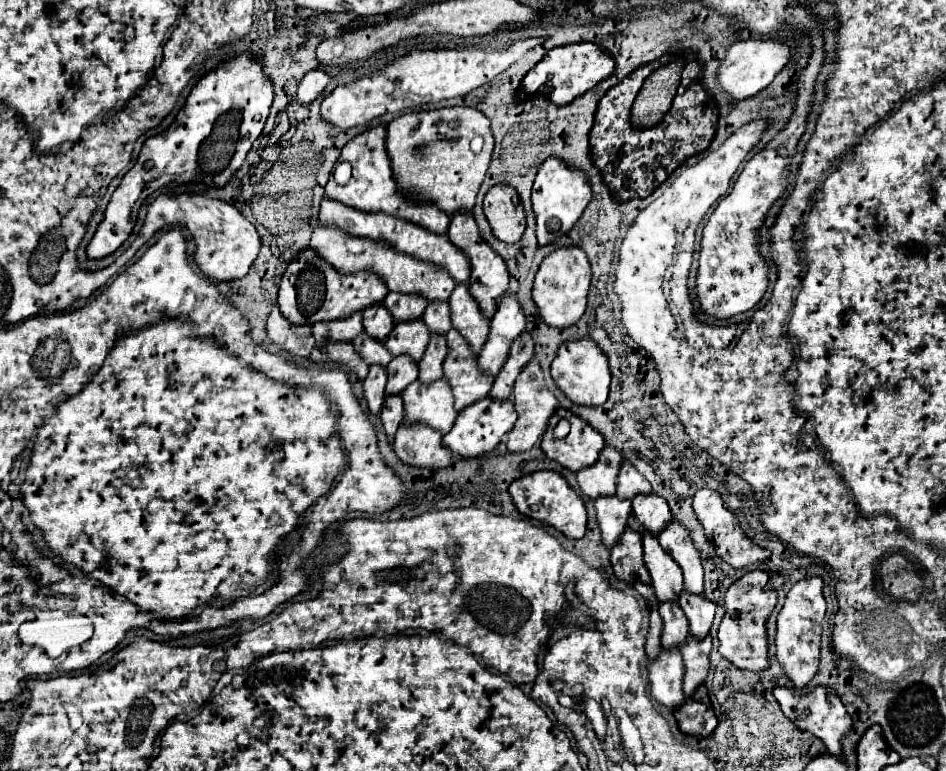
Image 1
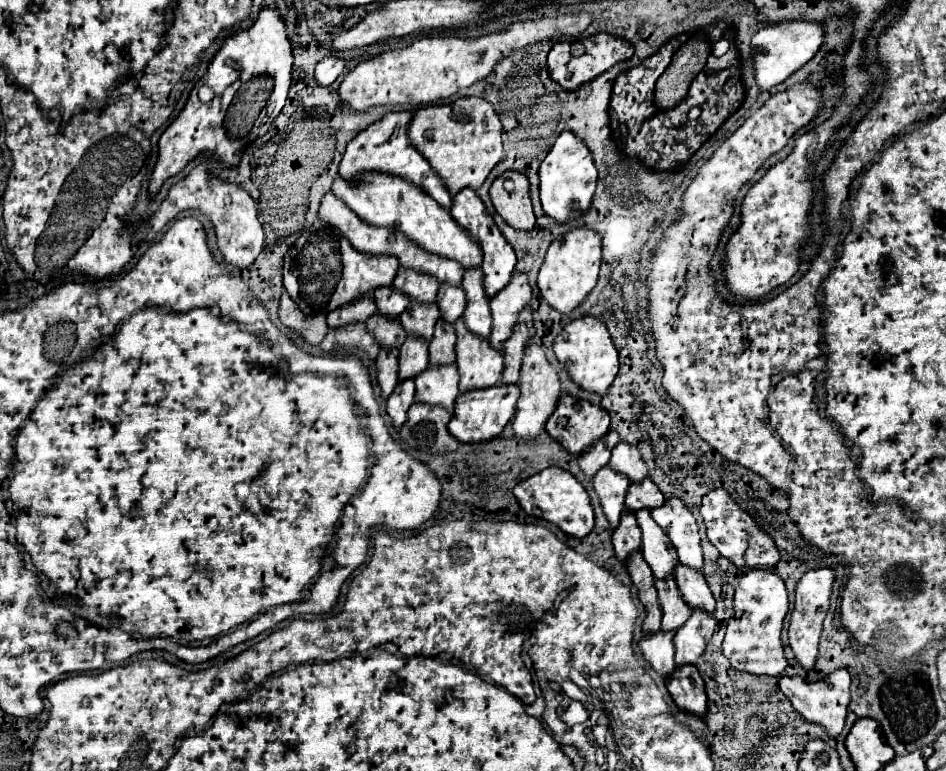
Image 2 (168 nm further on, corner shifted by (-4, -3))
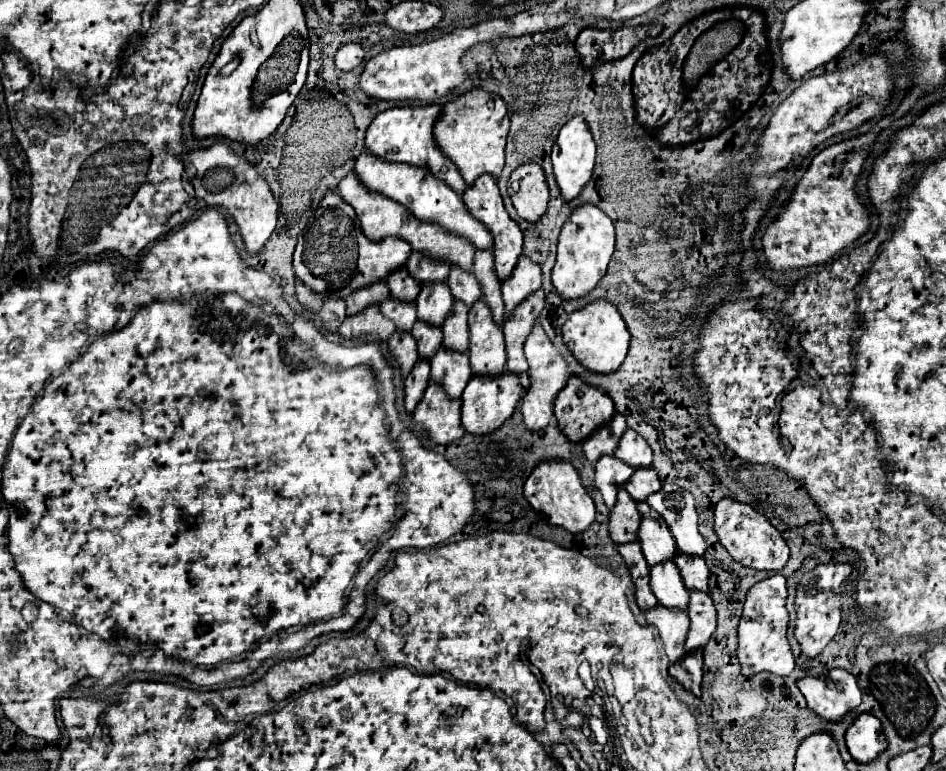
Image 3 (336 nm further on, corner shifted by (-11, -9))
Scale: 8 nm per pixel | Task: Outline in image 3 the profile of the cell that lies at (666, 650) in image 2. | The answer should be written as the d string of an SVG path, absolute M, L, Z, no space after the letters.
M657 605L645 611L647 623L653 623L663 639L667 657L671 663L677 663L685 657L685 639L689 631L689 619L685 611L667 611L667 607Z

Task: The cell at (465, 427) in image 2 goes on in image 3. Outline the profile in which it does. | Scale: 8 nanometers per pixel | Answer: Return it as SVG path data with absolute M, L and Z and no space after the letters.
M505 373L505 375L499 375L495 379L471 377L471 381L467 383L467 387L461 395L461 401L463 401L461 417L463 417L465 431L469 431L473 435L483 435L483 433L489 433L489 431L501 427L503 421L513 415L515 405L527 393L527 387L529 387L529 375L507 375Z

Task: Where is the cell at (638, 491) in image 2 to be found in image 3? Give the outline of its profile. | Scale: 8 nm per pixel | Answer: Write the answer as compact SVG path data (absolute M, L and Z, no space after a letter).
M639 467L631 475L631 479L625 483L625 489L635 501L645 501L649 493L661 489L661 481L653 467Z

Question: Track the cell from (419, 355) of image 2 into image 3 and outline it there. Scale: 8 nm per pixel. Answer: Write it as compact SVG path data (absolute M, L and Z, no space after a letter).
M419 319L415 321L411 335L419 345L419 357L423 359L431 359L443 341L443 331L439 327L427 327L427 323L419 323Z

